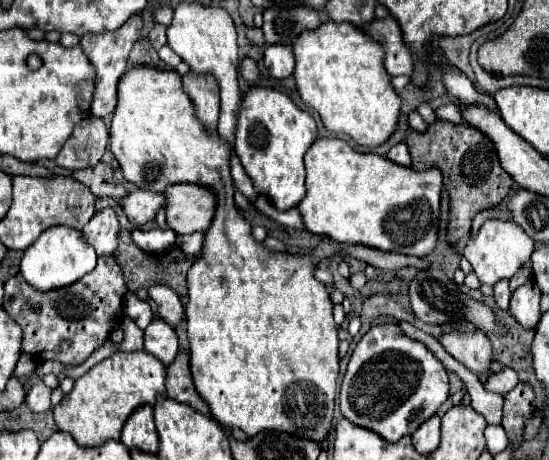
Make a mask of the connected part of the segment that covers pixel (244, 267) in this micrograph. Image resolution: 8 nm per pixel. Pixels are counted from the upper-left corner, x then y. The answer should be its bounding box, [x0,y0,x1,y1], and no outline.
[110,67,340,443]

